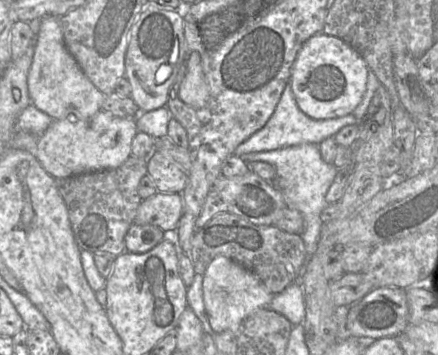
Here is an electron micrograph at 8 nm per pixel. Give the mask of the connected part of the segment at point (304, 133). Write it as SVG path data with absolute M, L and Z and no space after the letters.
M289 82L267 123L241 143L235 149L234 155L240 157L247 153L271 151L300 144L319 144L328 137L334 137L334 135L344 126L355 125L357 121L359 120L353 114L319 120L310 118L298 107Z

